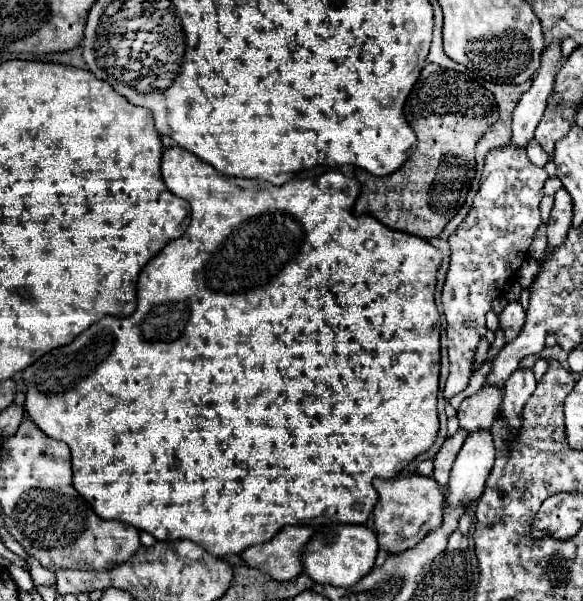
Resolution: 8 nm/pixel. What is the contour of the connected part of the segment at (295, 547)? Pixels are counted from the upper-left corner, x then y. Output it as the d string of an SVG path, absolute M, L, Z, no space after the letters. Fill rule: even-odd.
M285 526L271 542L251 546L241 556L247 566L261 568L277 580L293 580L303 572L301 556L313 534L309 526Z

